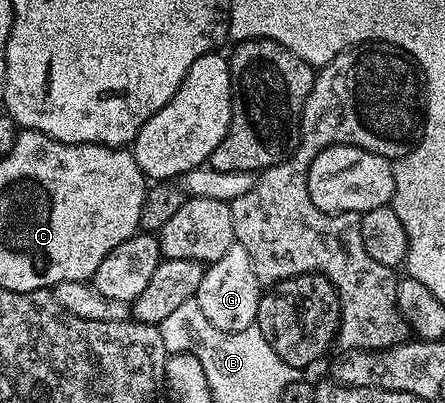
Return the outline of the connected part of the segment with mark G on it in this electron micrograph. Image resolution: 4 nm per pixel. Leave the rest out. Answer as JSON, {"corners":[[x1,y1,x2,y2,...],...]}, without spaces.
{"corners":[[235,242,223,256,216,258,216,262,205,265,196,299,200,310,204,310,204,318,208,318,216,330,235,332,255,327,263,291,263,285,256,278,252,258,248,258,248,250]]}

